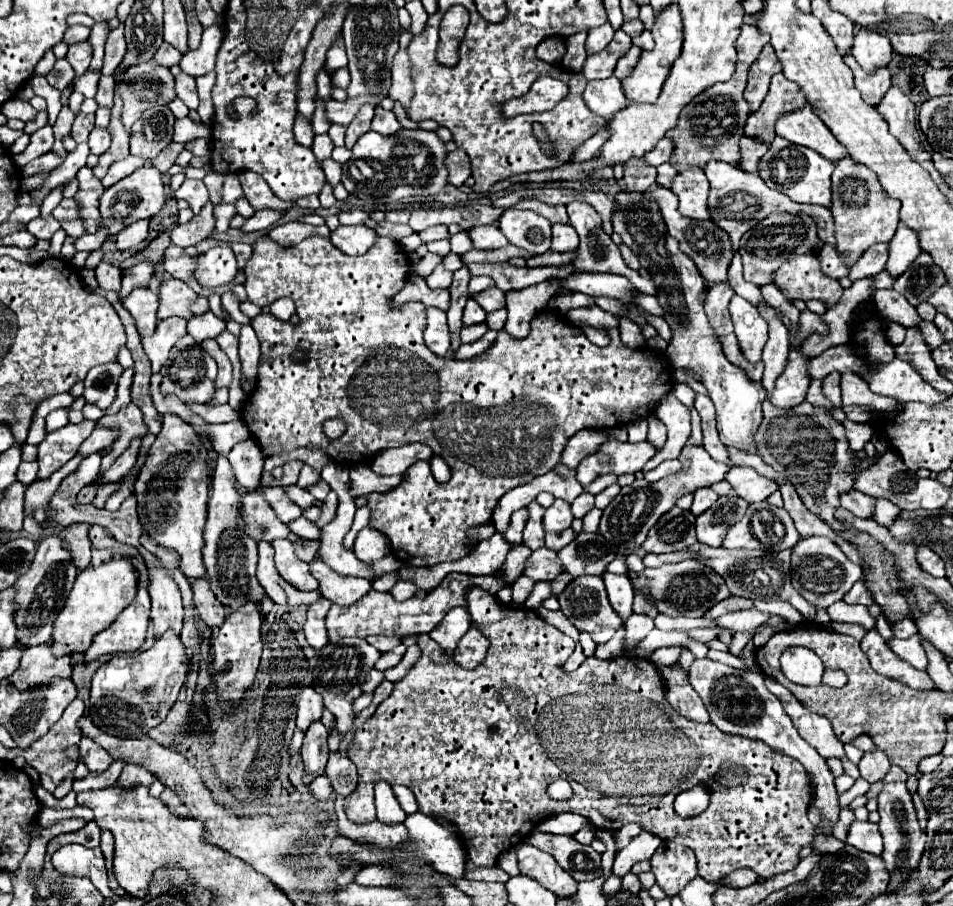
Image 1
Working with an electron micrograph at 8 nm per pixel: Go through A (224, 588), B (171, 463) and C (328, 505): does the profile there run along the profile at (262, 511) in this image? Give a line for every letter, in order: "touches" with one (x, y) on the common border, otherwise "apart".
A: touches (242, 522)
B: apart
C: apart

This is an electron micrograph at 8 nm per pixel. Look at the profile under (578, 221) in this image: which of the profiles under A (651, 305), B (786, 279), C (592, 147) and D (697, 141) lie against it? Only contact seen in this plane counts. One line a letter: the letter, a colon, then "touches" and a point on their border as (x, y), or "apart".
A: touches (646, 294)
B: apart
C: apart
D: apart

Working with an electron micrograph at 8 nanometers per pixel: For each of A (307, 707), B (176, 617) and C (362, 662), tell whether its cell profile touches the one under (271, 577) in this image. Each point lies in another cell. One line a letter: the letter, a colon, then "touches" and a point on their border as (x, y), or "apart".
A: apart
B: apart
C: apart

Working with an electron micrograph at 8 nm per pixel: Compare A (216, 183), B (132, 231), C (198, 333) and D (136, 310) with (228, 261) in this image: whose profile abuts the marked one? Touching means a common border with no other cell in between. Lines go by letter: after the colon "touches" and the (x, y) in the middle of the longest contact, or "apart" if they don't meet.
A: apart
B: apart
C: apart
D: apart

